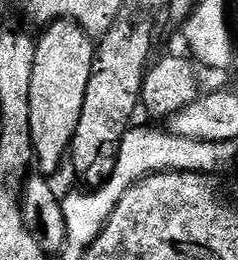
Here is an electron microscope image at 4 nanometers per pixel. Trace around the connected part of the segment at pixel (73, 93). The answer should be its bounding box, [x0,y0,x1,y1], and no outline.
[28,21,96,175]

